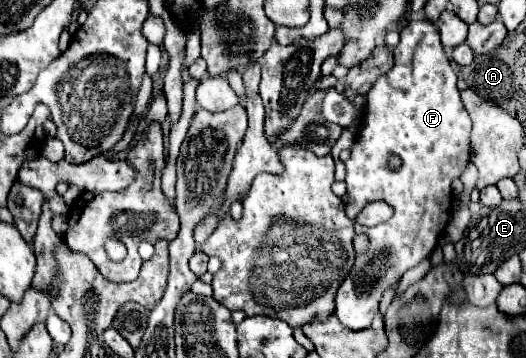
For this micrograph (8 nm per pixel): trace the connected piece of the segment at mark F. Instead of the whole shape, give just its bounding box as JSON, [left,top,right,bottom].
[334,21,470,331]

